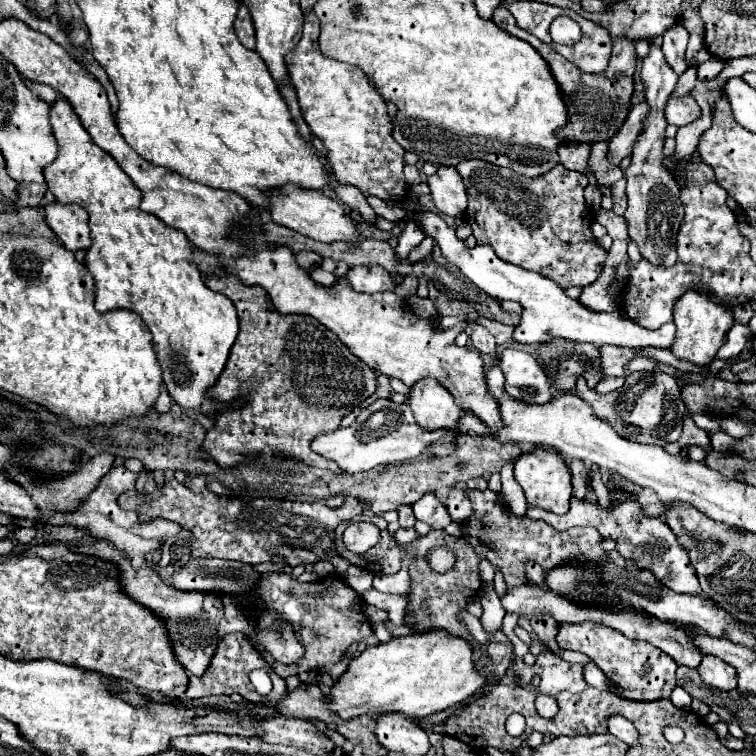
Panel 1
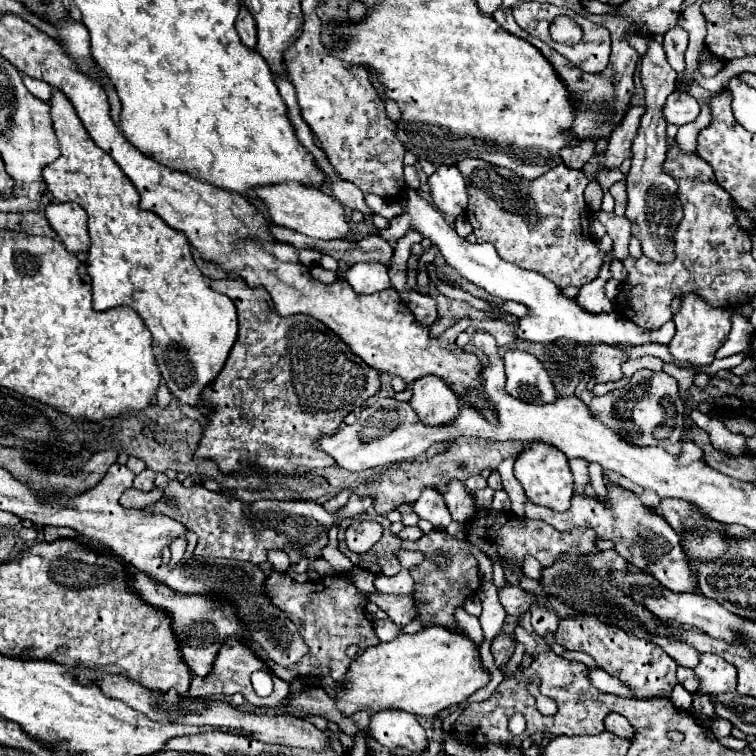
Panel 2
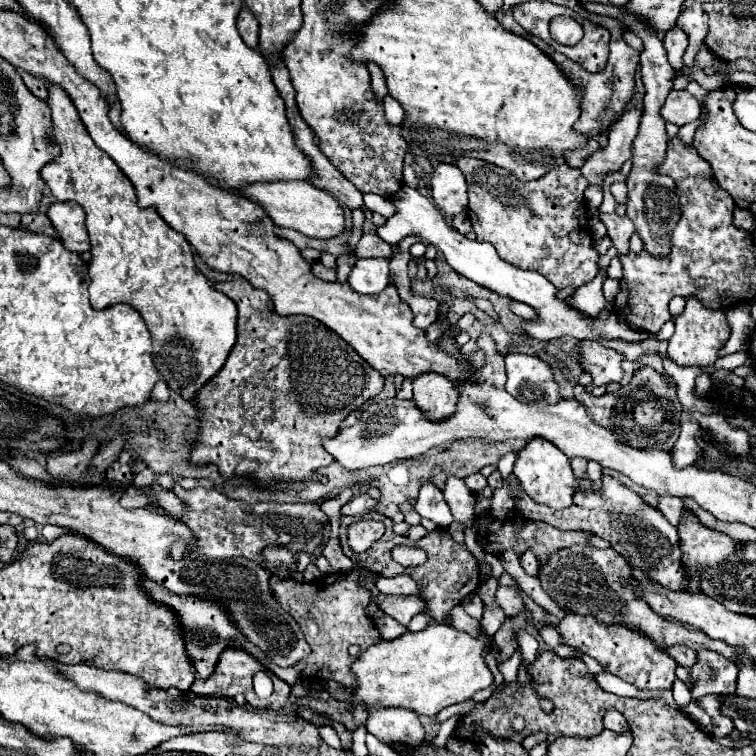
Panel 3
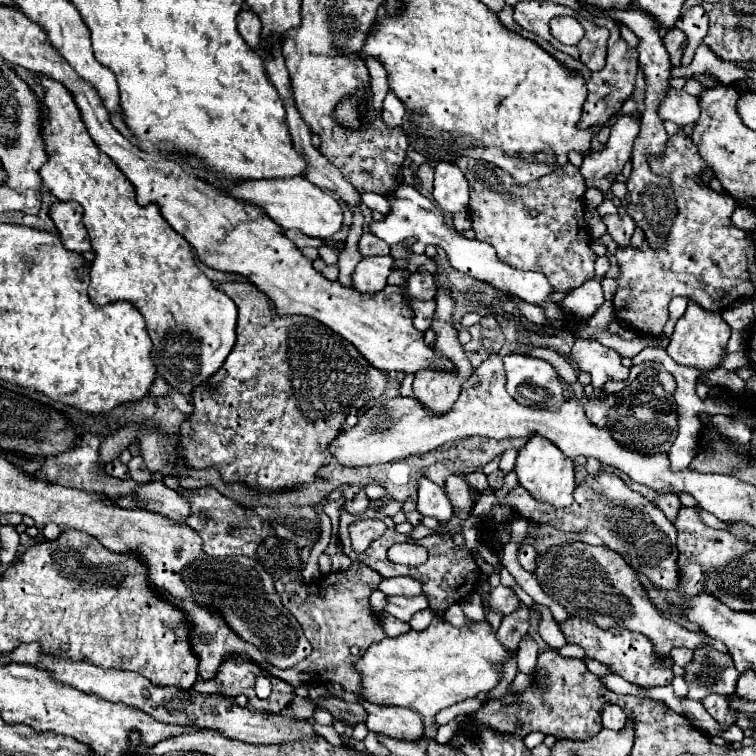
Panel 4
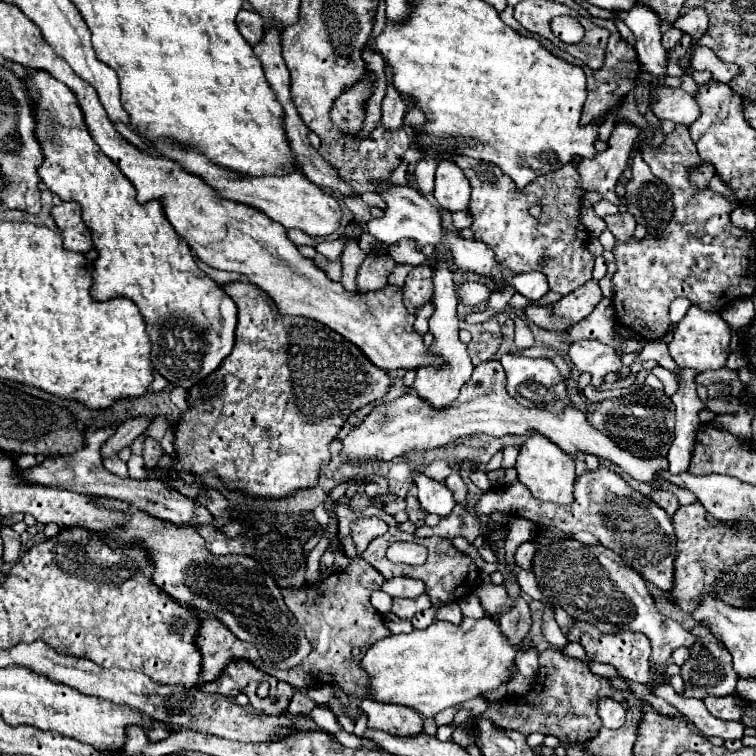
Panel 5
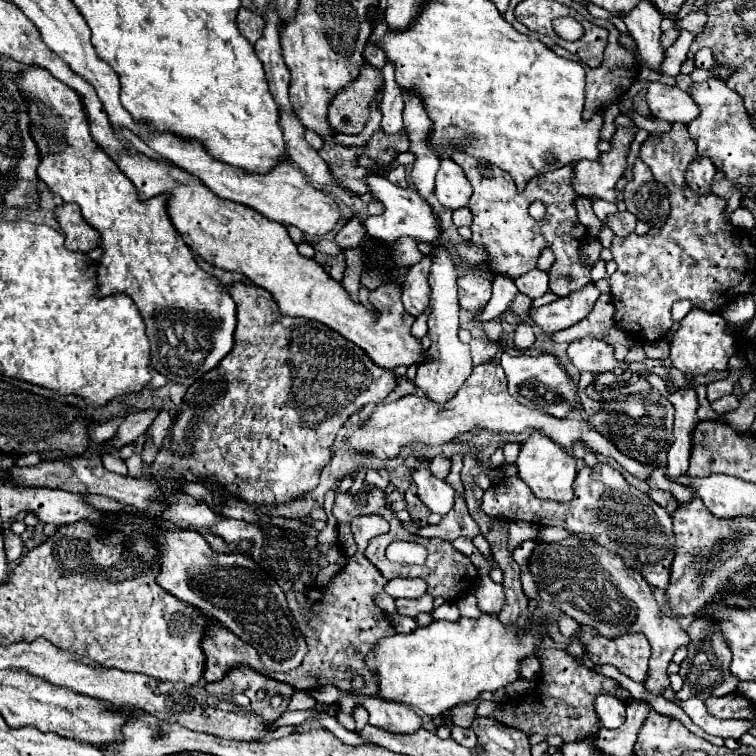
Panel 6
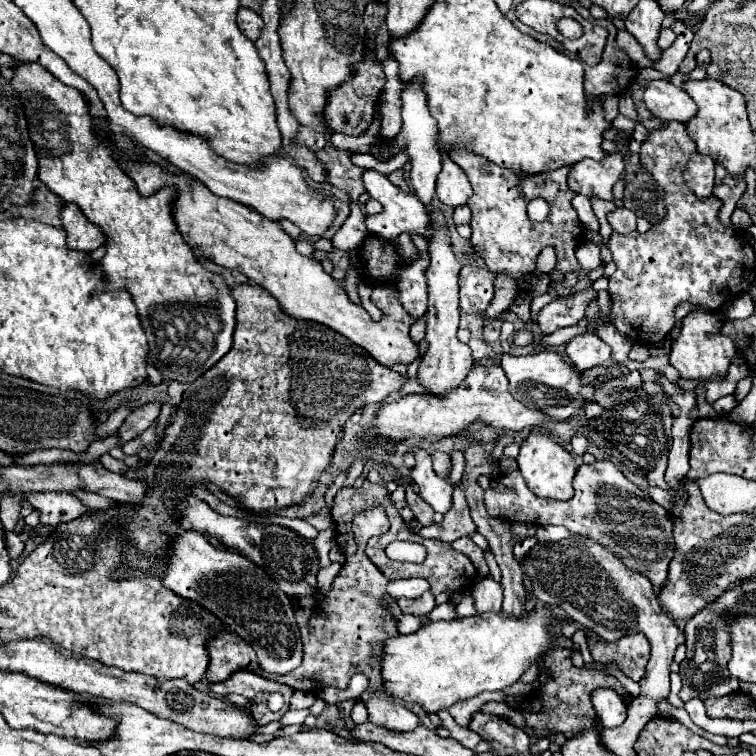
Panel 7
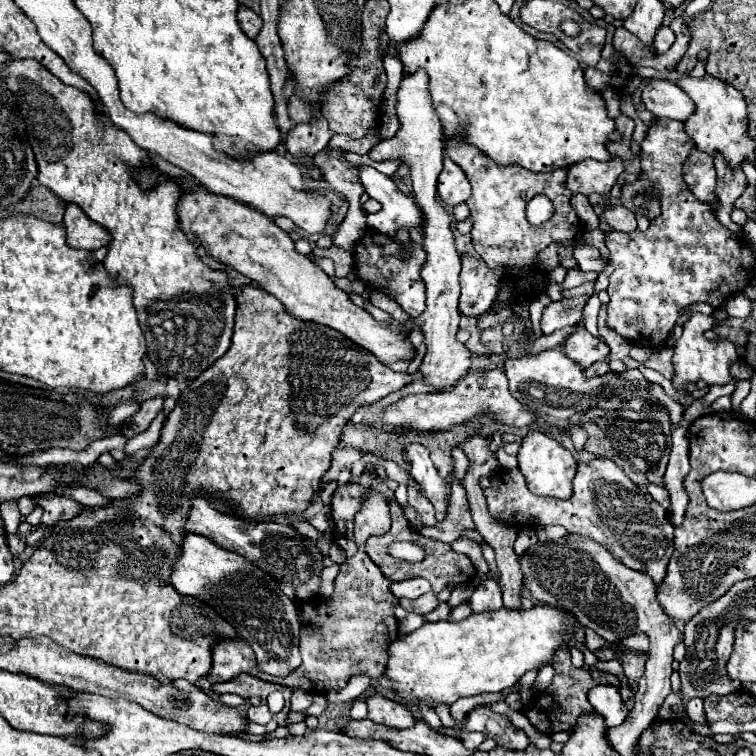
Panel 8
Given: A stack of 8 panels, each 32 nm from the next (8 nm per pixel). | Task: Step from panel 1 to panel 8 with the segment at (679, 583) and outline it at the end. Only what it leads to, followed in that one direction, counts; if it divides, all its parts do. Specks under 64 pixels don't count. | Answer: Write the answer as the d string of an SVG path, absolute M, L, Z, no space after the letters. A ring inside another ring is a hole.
M596 458L592 460L592 464L578 464L578 472L574 478L574 496L568 500L556 500L556 498L540 498L536 494L532 494L526 488L524 476L518 470L512 470L508 474L502 476L492 476L490 488L484 490L486 502L488 502L488 512L492 518L498 520L506 520L512 526L548 526L548 524L560 524L564 526L570 534L582 534L588 536L592 540L596 540L598 544L602 544L604 548L610 550L612 556L616 556L620 562L624 562L628 568L638 570L648 574L652 580L656 580L654 584L658 586L664 576L666 576L666 566L668 560L672 558L674 552L674 526L668 518L668 512L656 502L652 500L648 494L644 494L626 474L622 468L618 468L612 460L608 458Z

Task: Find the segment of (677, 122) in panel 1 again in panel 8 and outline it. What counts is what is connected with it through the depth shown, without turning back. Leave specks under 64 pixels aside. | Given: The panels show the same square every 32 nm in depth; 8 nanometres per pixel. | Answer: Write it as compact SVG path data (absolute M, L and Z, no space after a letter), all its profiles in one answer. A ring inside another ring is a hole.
M650 80L642 92L642 102L656 118L680 122L696 110L692 100L688 100L688 96L684 96L684 92L668 80Z

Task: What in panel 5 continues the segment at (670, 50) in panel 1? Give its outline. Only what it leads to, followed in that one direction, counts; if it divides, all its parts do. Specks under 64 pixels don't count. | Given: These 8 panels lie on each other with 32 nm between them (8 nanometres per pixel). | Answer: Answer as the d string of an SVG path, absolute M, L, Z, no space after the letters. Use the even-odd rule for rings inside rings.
M670 28L670 30L662 36L662 44L664 44L666 50L672 50L672 48L680 42L680 38L682 38L682 30L678 30L678 28Z

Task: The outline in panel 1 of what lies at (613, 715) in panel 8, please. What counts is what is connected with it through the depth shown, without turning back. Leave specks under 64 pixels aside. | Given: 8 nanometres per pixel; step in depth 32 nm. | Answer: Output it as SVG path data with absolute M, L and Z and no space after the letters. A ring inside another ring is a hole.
M614 716L610 722L608 722L608 732L612 736L616 736L620 742L628 744L628 748L636 746L638 744L638 730L634 728L634 724L622 716Z

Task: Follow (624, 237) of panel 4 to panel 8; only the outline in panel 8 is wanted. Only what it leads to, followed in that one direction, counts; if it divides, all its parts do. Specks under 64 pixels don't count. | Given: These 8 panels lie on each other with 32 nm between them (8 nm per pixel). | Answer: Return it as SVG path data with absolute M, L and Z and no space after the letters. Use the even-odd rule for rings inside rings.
M614 206L614 208L606 210L604 220L612 226L612 230L618 230L618 232L636 230L636 216L624 206Z

